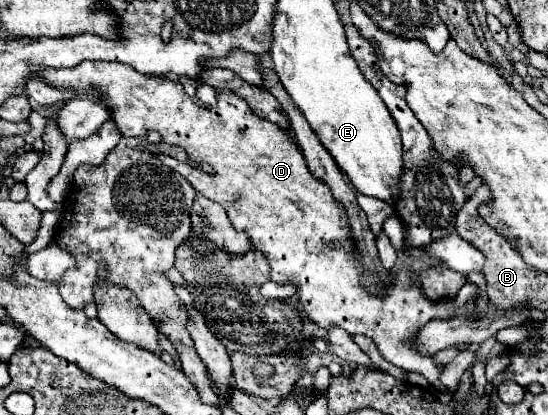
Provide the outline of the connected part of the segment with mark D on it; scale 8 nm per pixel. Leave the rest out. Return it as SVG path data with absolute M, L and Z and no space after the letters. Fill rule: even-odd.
M85 61L73 69L45 69L41 73L41 79L53 85L55 89L73 89L73 91L97 91L101 95L101 101L109 105L109 111L113 111L113 121L121 129L121 135L125 137L145 137L149 131L157 131L161 135L161 143L177 145L185 149L189 161L177 161L175 157L167 153L157 153L157 157L171 167L173 171L181 173L191 187L211 199L217 201L229 215L233 227L237 231L243 231L249 235L253 247L261 251L269 263L271 269L271 281L275 283L295 283L297 287L297 299L303 309L303 313L313 319L319 327L329 329L333 325L343 327L349 335L367 335L375 341L377 349L381 355L393 363L403 367L409 373L419 373L423 375L437 391L445 393L449 391L441 381L439 375L443 371L443 365L435 363L433 355L423 355L415 349L415 337L417 331L425 327L431 319L449 319L455 315L455 309L465 305L473 295L477 295L477 285L465 283L463 289L447 299L447 301L431 301L425 297L421 287L413 285L403 285L411 279L409 269L399 269L391 271L391 285L385 287L383 295L373 295L361 285L361 277L365 275L363 265L359 263L357 247L351 235L351 225L349 225L349 215L345 213L345 207L335 201L331 195L331 189L325 181L313 177L309 173L309 167L305 165L305 157L299 149L299 145L293 141L291 133L287 129L281 129L277 123L265 121L257 117L245 99L241 99L237 93L231 89L221 89L219 97L221 103L217 107L199 107L191 103L191 99L185 95L183 85L177 81L169 81L165 77L155 77L155 75L143 75L129 65L123 63L97 63L97 61ZM193 163L207 163L213 167L213 173L201 171L193 167Z

